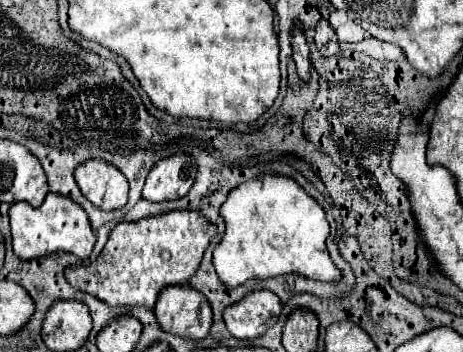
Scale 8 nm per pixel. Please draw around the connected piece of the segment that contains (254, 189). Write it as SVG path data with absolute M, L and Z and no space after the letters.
M267 172L241 182L221 206L221 216L225 218L227 230L213 250L213 264L229 288L241 286L251 278L271 278L289 272L321 282L341 278L325 248L329 236L325 210L293 178Z

